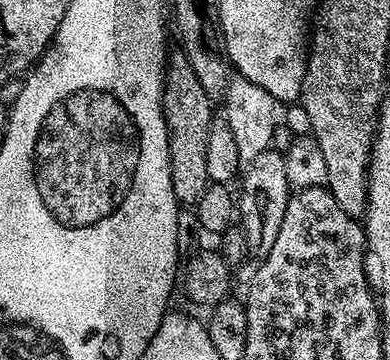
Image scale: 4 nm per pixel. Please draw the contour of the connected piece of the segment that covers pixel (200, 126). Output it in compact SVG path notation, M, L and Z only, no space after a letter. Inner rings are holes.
M176 52L169 57L164 71L164 119L168 133L168 155L170 156L170 180L174 196L181 207L195 207L210 185L208 177L208 139L212 137L213 99L198 84L194 68L184 53Z

